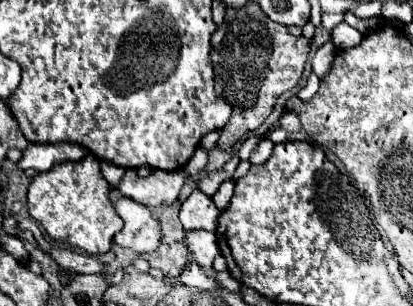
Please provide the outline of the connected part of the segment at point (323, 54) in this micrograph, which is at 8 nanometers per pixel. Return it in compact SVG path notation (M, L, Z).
M331 41L324 43L315 53L312 59L312 71L321 79L331 69L332 61L336 53Z

